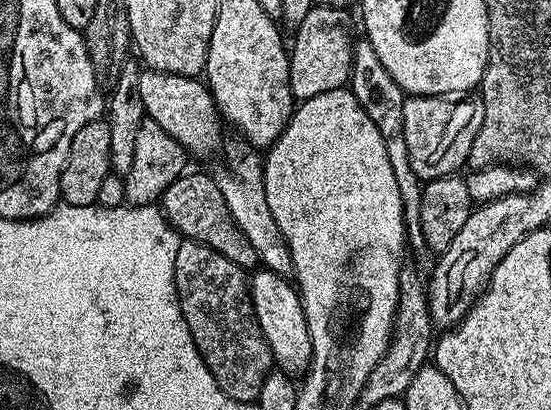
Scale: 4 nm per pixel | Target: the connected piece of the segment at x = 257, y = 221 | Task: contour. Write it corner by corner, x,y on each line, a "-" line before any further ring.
236,140
224,146
225,166
215,173
219,191
223,191
223,199
227,199
227,211
231,211
231,219
235,219
239,231
243,231
251,247
255,247
257,260
264,268
282,275
292,274
291,251
279,231
279,223
275,223
275,215
271,215
271,207
267,207
262,154
248,141

